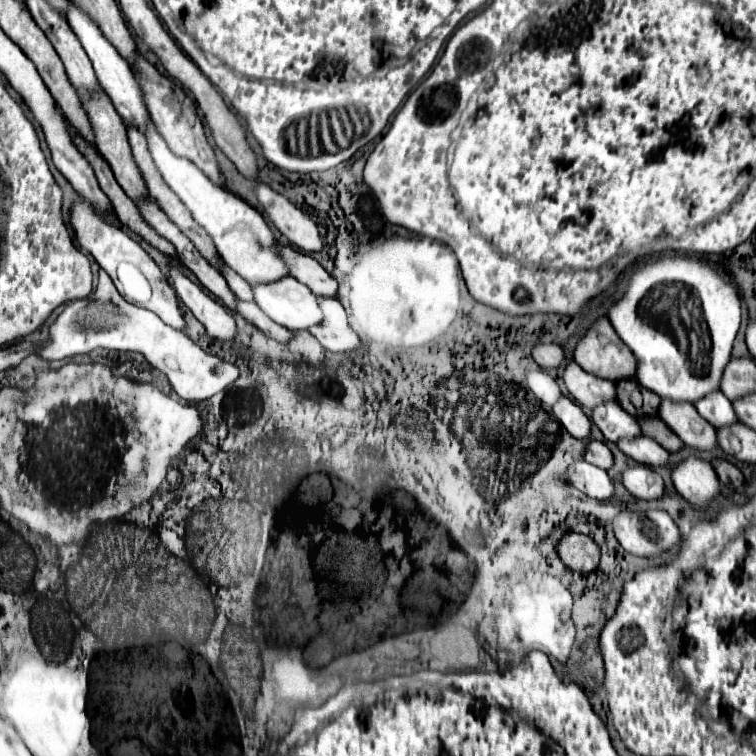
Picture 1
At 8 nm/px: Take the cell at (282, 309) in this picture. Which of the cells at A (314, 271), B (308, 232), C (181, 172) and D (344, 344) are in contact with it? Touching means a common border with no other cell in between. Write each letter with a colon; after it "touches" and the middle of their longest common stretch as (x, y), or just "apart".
A: touches (303, 283)
B: apart
C: touches (270, 281)
D: touches (320, 310)

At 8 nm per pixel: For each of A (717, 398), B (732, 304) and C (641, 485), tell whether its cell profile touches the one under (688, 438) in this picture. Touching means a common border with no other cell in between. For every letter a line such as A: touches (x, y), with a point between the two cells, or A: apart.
A: touches (702, 417)
B: touches (676, 401)
C: apart

